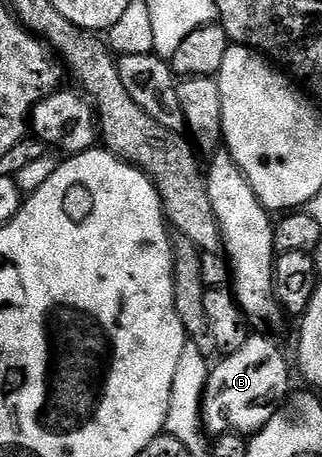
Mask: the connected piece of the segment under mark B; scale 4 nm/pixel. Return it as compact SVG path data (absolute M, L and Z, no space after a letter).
M248 336L245 347L233 355L223 357L220 365L210 370L207 375L207 386L203 392L203 428L208 434L218 435L220 433L241 433L250 435L273 419L273 415L281 408L281 403L286 402L289 397L287 388L291 385L291 373L287 370L287 357L279 350L275 341L267 337Z

